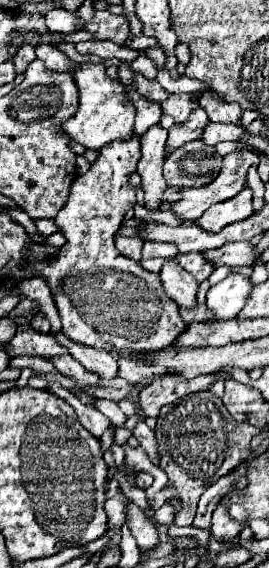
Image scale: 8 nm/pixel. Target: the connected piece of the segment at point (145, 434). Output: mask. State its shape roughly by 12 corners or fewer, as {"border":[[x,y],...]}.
{"border":[[140,416],[134,436],[148,458],[160,466],[160,452],[154,432]]}

